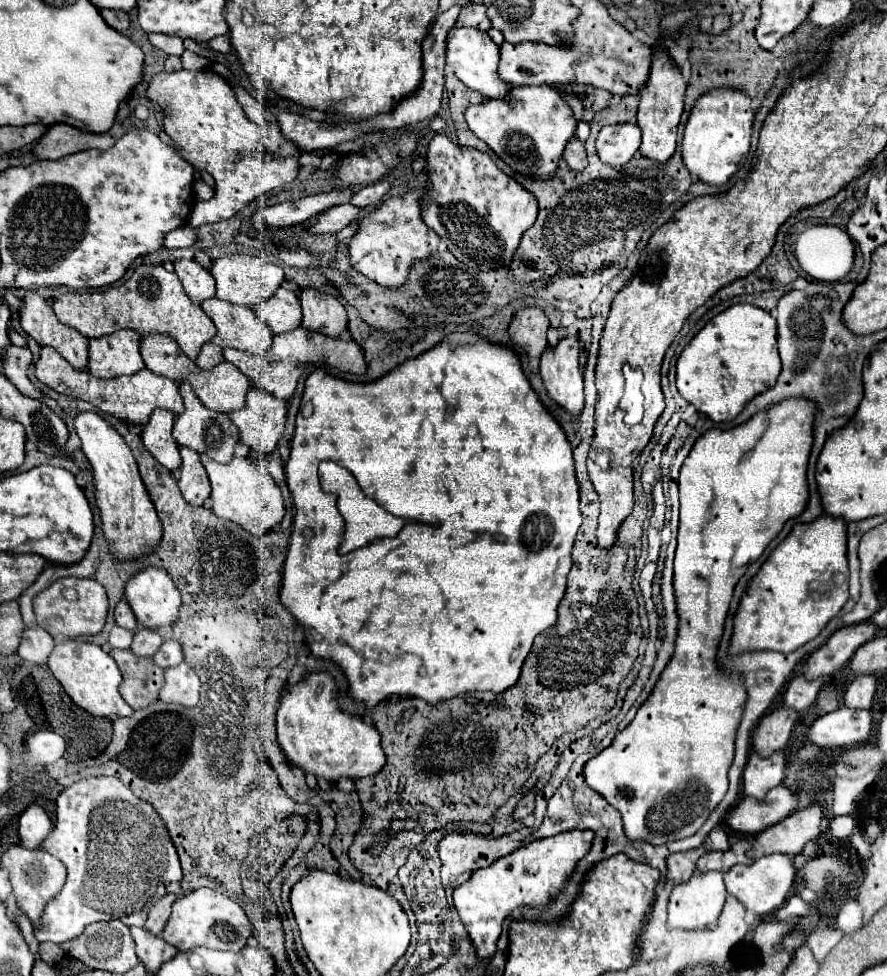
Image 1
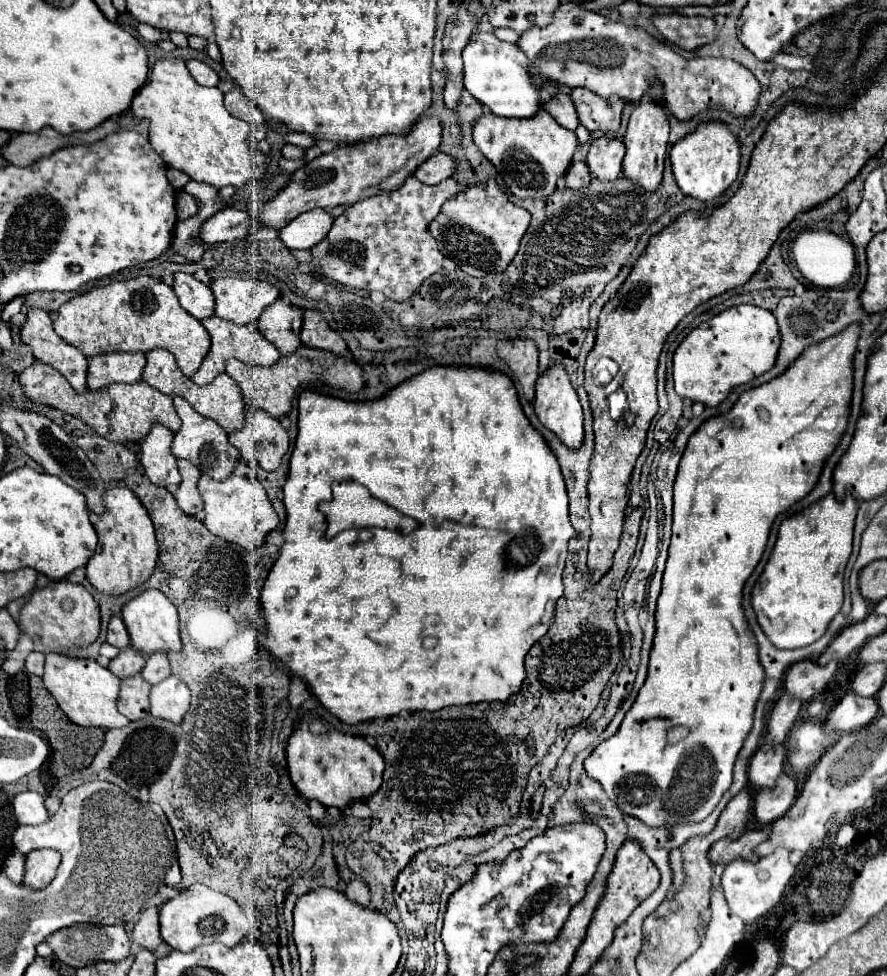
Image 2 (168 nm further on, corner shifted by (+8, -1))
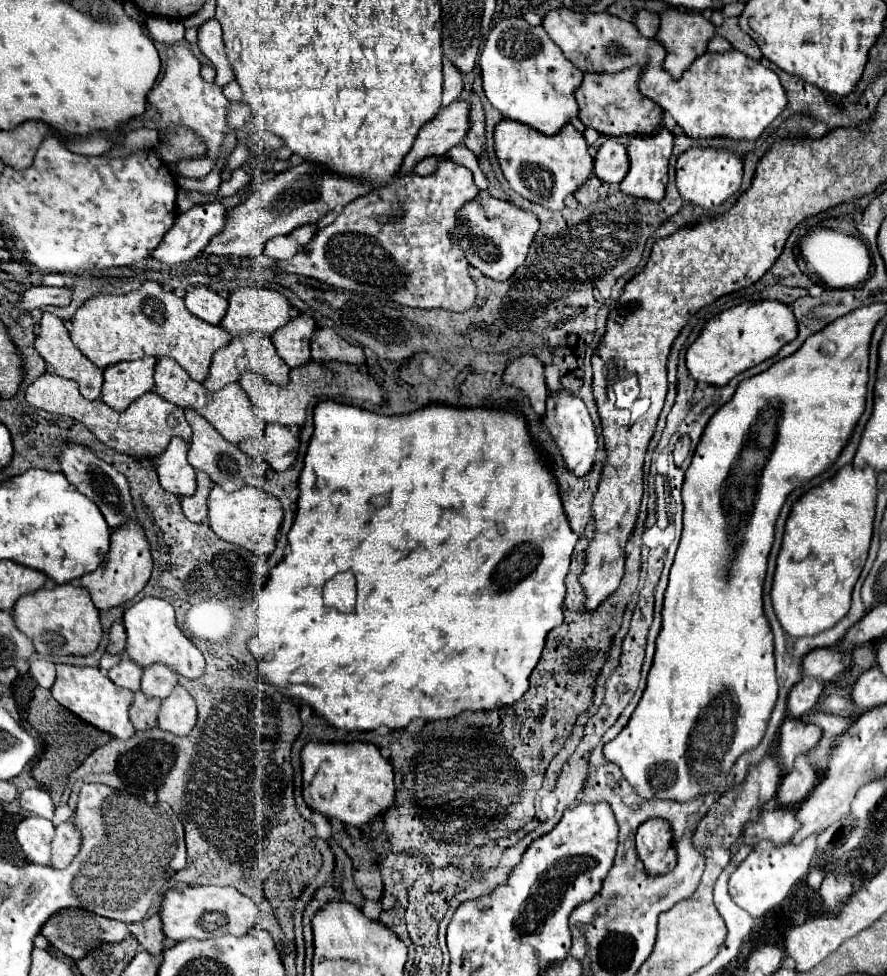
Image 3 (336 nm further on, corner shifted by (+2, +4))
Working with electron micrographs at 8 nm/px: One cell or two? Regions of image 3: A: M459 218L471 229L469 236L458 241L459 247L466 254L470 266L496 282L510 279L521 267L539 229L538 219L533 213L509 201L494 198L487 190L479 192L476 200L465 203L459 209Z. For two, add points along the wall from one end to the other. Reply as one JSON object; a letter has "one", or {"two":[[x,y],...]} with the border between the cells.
{"A":"one"}

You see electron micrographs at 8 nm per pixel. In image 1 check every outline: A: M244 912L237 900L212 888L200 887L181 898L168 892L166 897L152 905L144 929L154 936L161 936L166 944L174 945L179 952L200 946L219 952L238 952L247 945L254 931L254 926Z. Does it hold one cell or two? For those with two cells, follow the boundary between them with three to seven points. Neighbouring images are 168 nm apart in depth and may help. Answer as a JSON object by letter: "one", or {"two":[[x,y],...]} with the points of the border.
{"A":{"two":[[177,898],[171,904],[168,920],[164,925],[161,935]]}}

